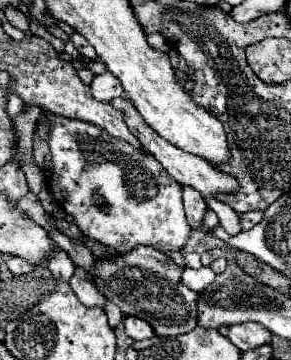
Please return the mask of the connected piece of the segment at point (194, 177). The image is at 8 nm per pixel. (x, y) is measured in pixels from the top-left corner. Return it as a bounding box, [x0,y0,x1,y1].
[111,97,237,197]

